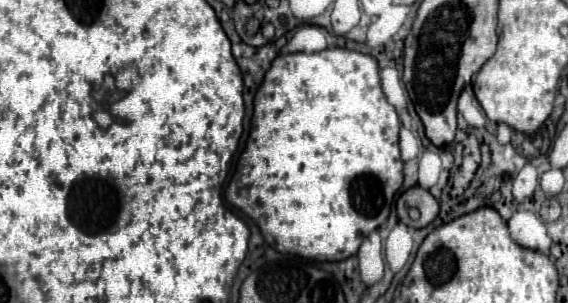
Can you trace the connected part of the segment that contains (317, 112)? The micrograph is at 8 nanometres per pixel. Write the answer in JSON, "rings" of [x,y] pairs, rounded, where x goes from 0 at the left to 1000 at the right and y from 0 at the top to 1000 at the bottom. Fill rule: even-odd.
{"rings":[[[609,158],[489,185],[451,304],[433,488],[394,647],[454,733],[465,792],[489,832],[563,865],[609,858],[630,832],[655,759],[680,733],[694,640],[711,601],[701,442],[704,389],[673,304],[658,185]]]}

